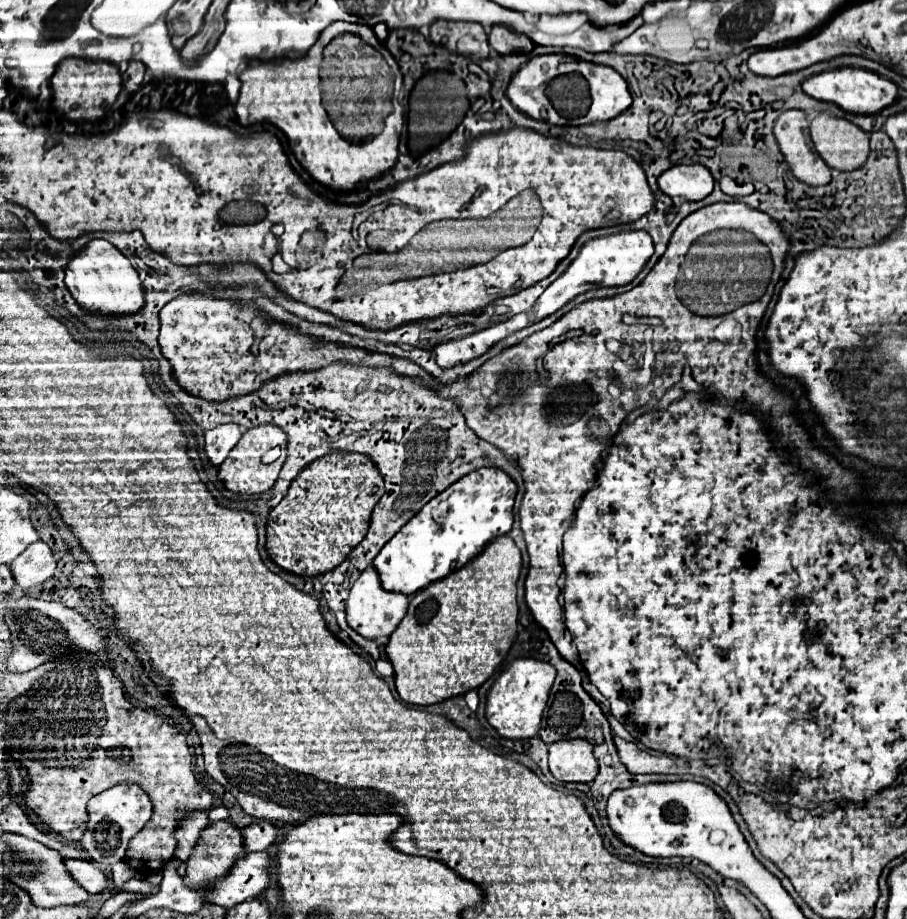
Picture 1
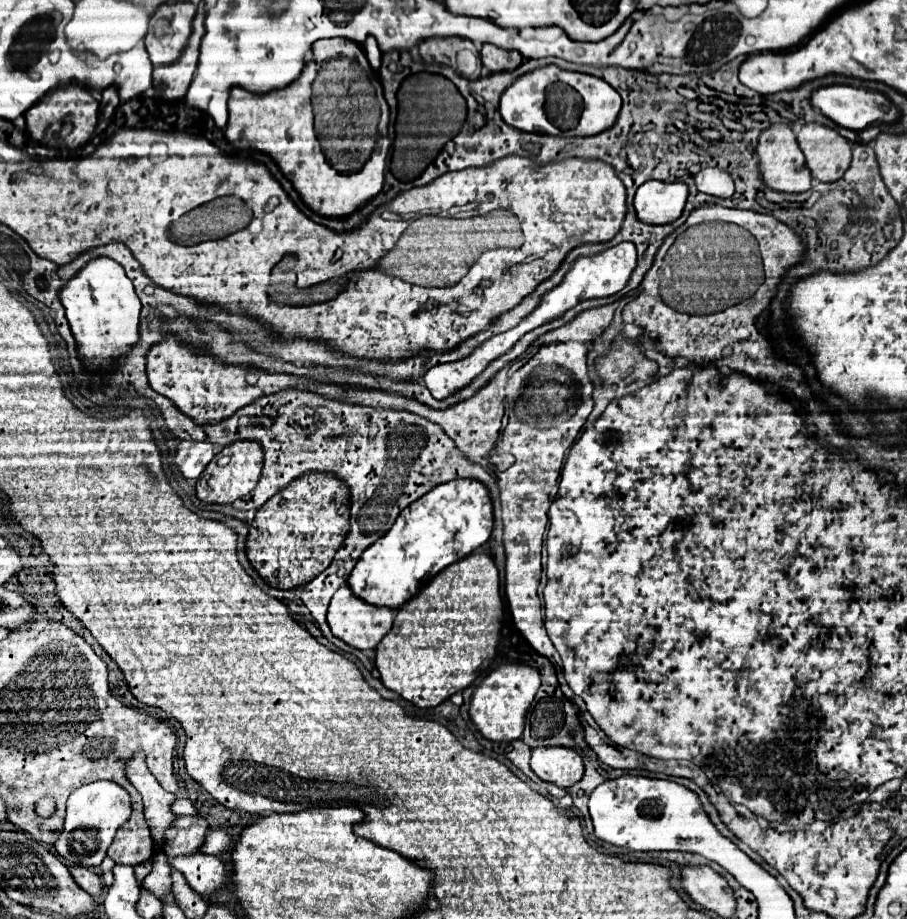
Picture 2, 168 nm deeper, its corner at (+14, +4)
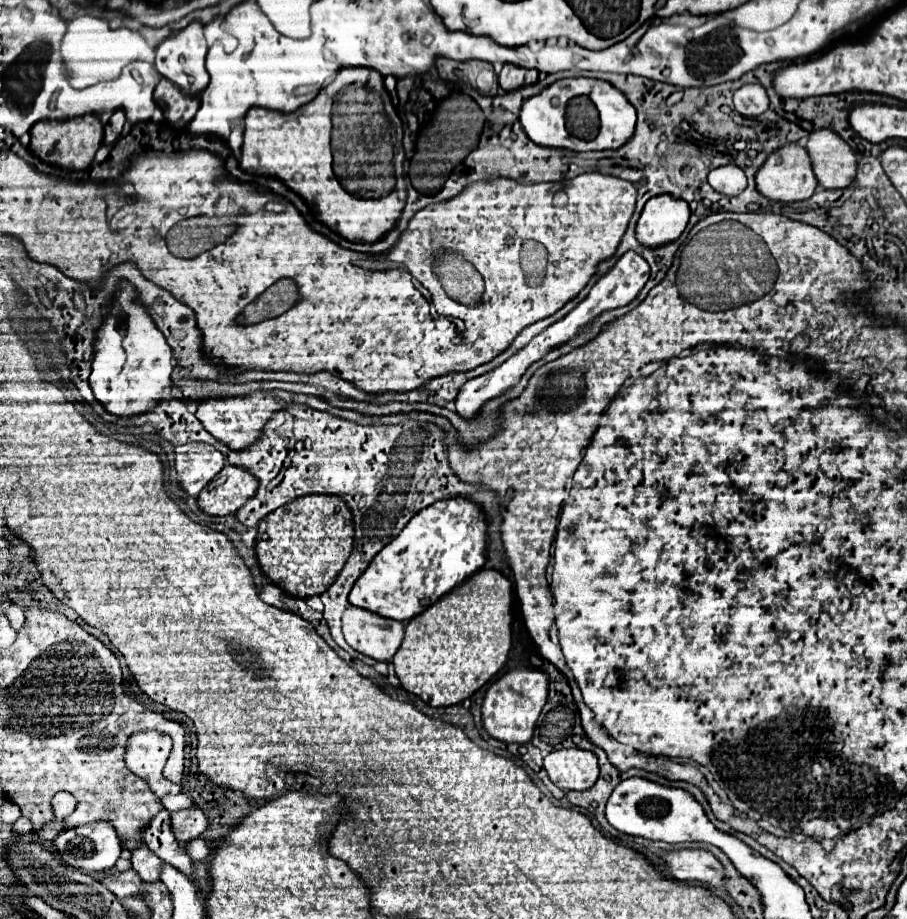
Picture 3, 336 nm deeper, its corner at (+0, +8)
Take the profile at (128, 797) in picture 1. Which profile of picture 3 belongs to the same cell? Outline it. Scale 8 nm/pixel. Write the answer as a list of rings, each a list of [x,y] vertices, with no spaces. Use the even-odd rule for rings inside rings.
[[[92,822],[62,832],[52,850],[60,854],[62,862],[86,874],[104,872],[114,868],[120,858],[120,838],[110,822]]]

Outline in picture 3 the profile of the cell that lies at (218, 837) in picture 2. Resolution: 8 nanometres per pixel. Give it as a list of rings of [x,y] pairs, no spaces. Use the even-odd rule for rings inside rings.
[[[196,838],[194,842],[186,842],[184,844],[184,852],[196,862],[196,860],[204,860],[206,856],[210,856],[210,848],[202,838]]]

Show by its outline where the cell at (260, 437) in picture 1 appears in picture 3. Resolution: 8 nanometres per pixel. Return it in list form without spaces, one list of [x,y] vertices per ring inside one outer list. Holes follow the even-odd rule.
[[[224,466],[216,478],[200,492],[198,508],[210,516],[238,512],[258,490],[256,478],[238,466]]]

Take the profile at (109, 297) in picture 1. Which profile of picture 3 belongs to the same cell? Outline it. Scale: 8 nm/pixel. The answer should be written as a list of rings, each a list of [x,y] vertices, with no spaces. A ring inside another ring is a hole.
[[[120,282],[112,314],[108,316],[108,322],[100,326],[94,346],[90,388],[106,412],[130,418],[152,412],[156,404],[166,400],[162,392],[172,386],[172,348],[166,344],[160,330],[152,326],[152,318],[148,318],[144,308],[140,308],[140,302],[136,302],[136,294],[132,294],[132,286],[128,286],[128,282]]]

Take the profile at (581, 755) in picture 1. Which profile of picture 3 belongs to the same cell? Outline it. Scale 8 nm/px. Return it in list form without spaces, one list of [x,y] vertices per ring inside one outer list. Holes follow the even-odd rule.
[[[580,748],[552,750],[544,758],[544,770],[562,790],[588,790],[598,780],[598,758]]]

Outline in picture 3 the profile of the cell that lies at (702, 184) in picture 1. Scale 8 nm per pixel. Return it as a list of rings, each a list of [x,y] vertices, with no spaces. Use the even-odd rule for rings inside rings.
[[[668,194],[650,198],[636,224],[636,240],[646,248],[660,248],[680,238],[688,218],[690,208],[686,202],[668,198]]]

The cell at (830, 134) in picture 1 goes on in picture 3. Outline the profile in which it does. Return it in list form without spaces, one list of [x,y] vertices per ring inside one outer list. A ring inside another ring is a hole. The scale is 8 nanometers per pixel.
[[[816,130],[806,142],[818,184],[826,190],[848,188],[856,176],[856,156],[852,148],[832,134],[832,130]]]

